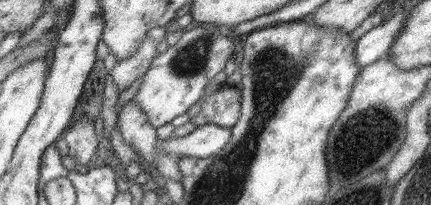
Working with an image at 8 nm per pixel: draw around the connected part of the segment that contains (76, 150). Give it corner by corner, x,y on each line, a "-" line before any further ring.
81,116
75,120
69,129
65,130
63,139
67,143
68,155
75,164
91,165
91,156
98,146
93,122
89,116

